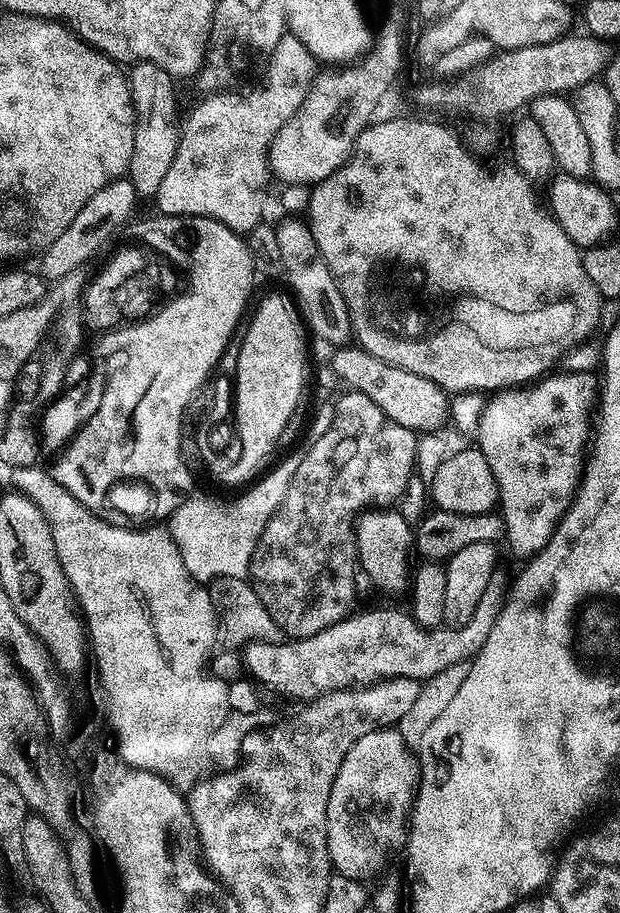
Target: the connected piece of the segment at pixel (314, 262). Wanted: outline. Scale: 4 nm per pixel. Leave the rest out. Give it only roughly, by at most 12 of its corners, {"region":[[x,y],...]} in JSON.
{"region":[[303,219],[275,225],[307,331],[352,336],[348,307]]}

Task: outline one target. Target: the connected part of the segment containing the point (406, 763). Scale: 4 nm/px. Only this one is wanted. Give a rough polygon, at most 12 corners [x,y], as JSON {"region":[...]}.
{"region":[[399,727],[350,746],[326,802],[339,875],[405,851],[420,762]]}

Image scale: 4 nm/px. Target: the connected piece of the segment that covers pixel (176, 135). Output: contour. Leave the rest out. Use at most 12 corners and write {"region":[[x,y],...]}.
{"region":[[154,63],[128,72],[135,106],[128,178],[155,197],[180,141],[175,79]]}

